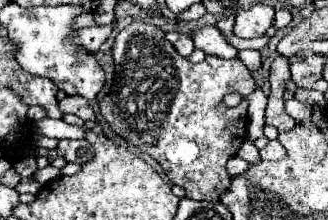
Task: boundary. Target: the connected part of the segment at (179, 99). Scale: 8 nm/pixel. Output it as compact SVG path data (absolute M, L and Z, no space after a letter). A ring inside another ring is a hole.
M134 21L122 29L112 47L114 57L114 83L106 97L100 99L98 107L110 129L128 141L128 145L138 147L142 153L150 155L160 163L164 173L174 185L186 191L188 199L218 201L230 187L230 175L226 171L226 161L238 153L246 141L248 125L248 101L246 97L256 89L252 73L238 59L222 59L216 55L206 55L202 63L190 63L186 57L176 53L176 49L166 41L162 29L148 25L144 21ZM224 95L242 95L240 105L226 107Z

